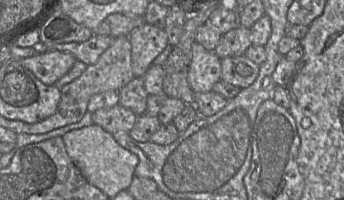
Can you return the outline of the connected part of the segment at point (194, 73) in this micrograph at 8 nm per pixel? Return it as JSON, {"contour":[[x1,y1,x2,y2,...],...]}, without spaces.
{"contour":[[198,42,192,45,191,61,188,71,188,83,195,94,212,91,216,82,221,80,221,59,213,51,205,49]]}

